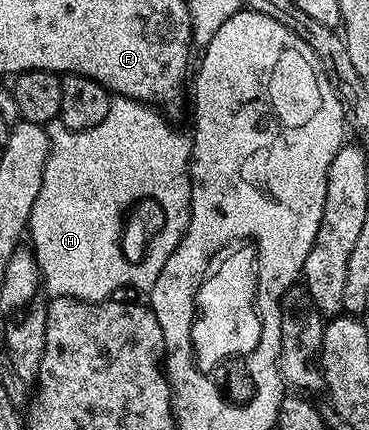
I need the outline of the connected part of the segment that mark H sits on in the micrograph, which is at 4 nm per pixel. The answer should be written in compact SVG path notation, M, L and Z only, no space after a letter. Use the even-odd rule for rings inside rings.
M113 97L109 100L109 112L103 121L99 121L99 125L95 125L95 129L83 129L82 131L72 131L67 129L67 125L63 125L60 121L54 121L48 124L49 132L49 156L45 162L43 169L43 185L39 185L39 197L35 197L33 208L29 214L29 225L27 228L27 239L31 244L31 250L37 259L37 264L41 270L41 282L44 290L50 296L60 297L62 299L78 299L84 303L103 303L116 293L120 287L125 287L128 283L141 283L145 278L155 277L163 269L163 265L167 265L167 257L171 257L171 253L175 253L175 249L179 245L179 241L183 237L183 233L189 224L189 210L191 209L191 193L193 192L193 180L189 178L189 160L191 158L191 139L188 134L185 135L175 128L169 127L169 123L160 115L156 106L148 103L141 103L137 99L126 99L124 97ZM144 199L150 199L157 206L157 211L161 216L157 219L157 228L153 231L153 236L149 239L149 255L145 255L141 259L141 263L132 263L125 256L125 251L121 248L121 238L128 229L129 215L128 211L132 209L136 203L141 203Z

